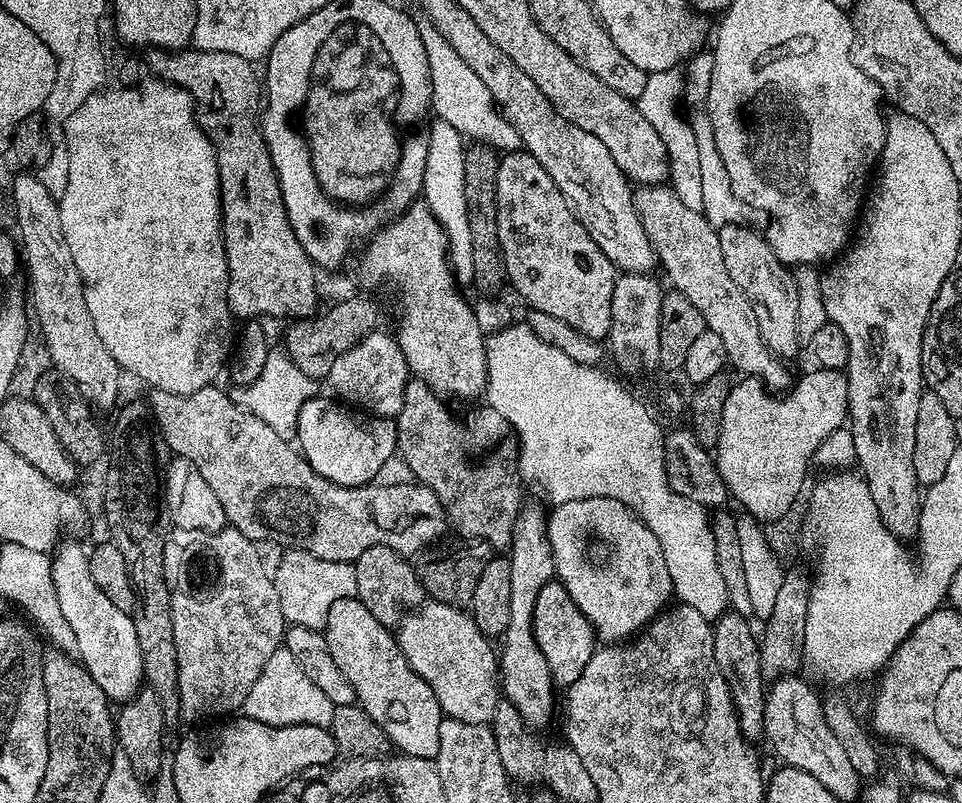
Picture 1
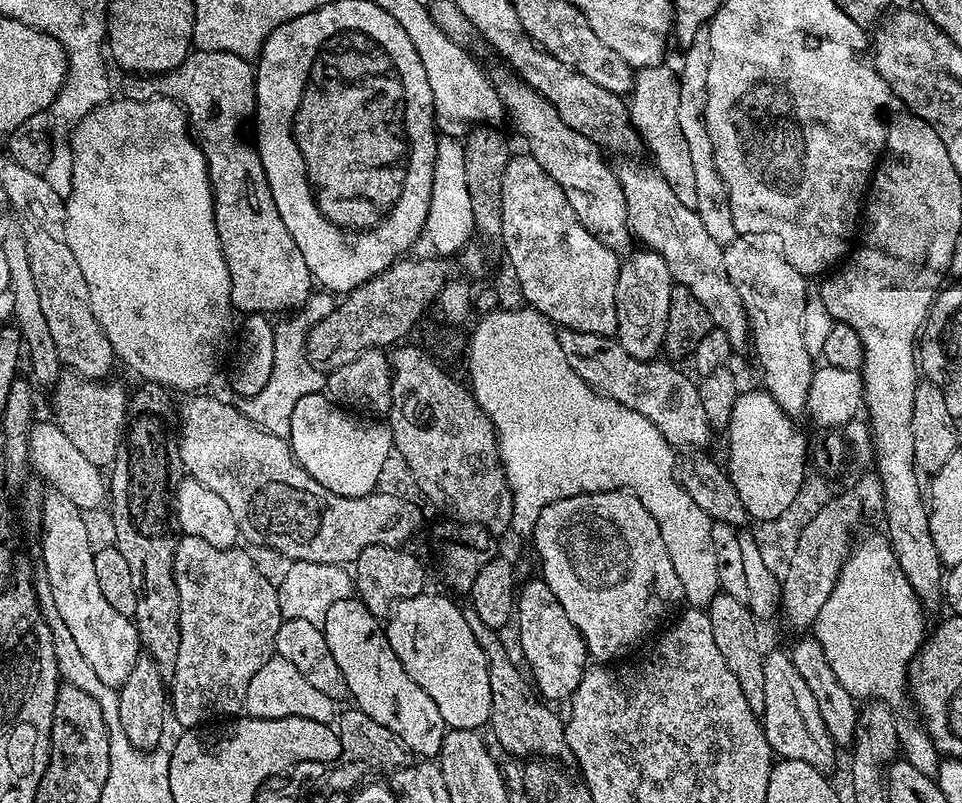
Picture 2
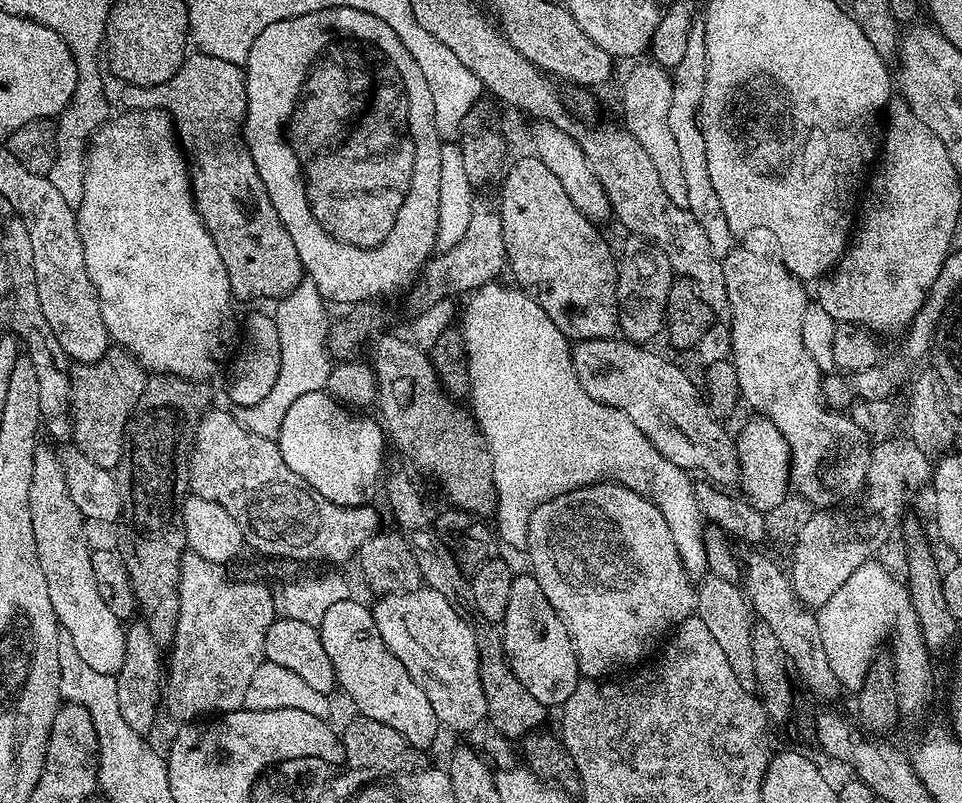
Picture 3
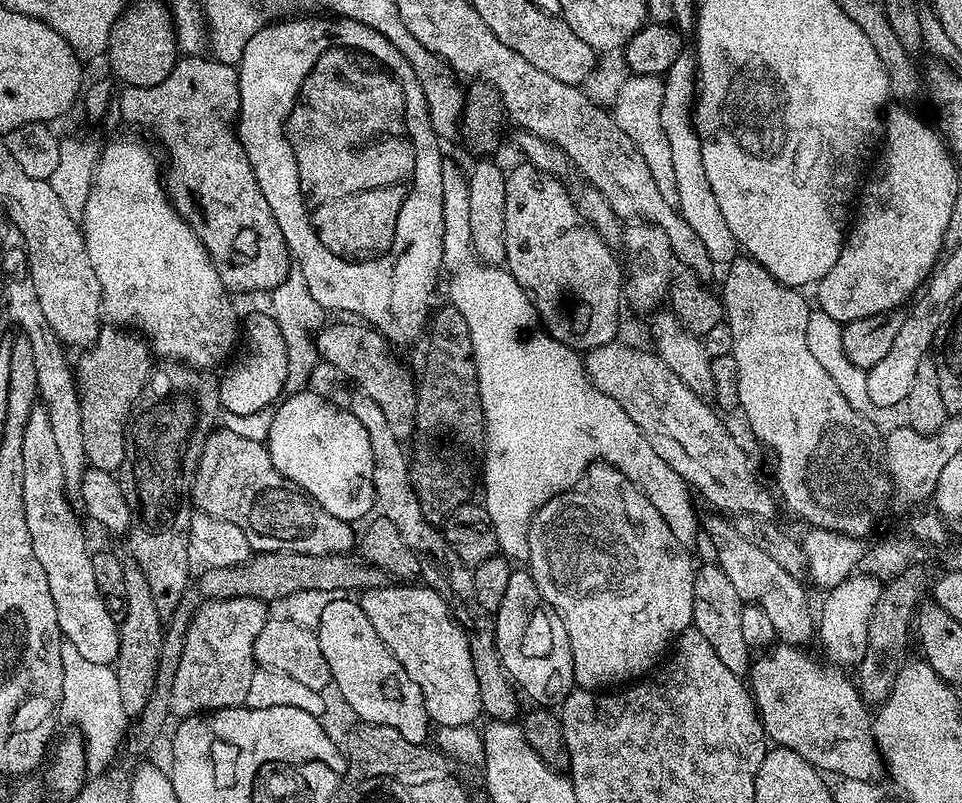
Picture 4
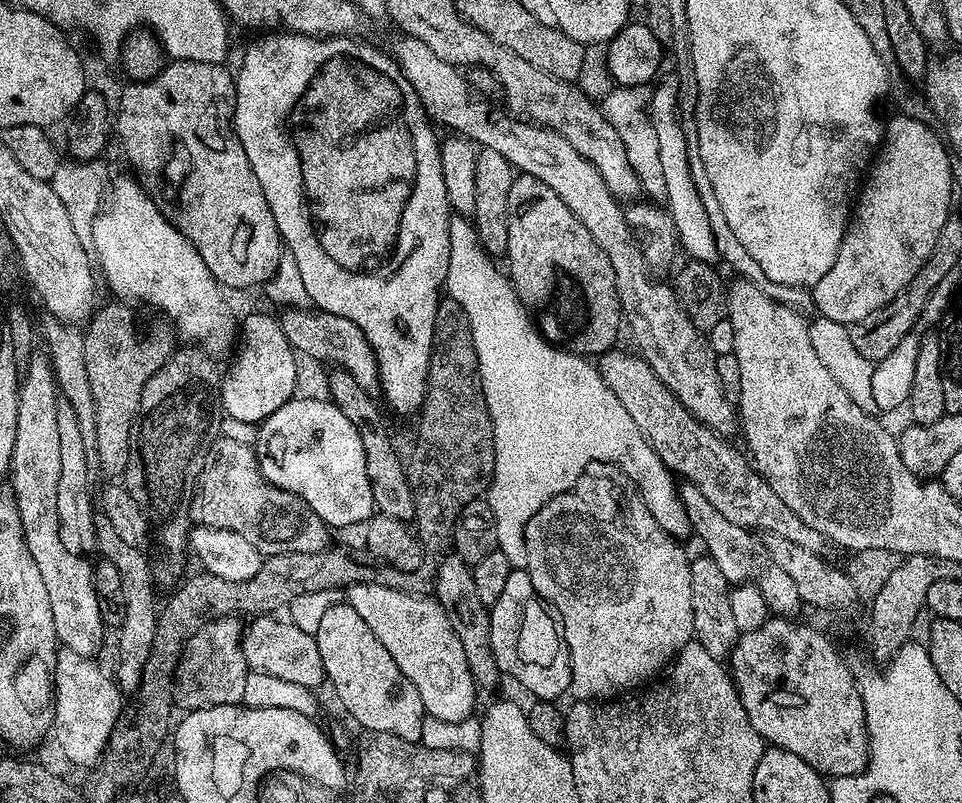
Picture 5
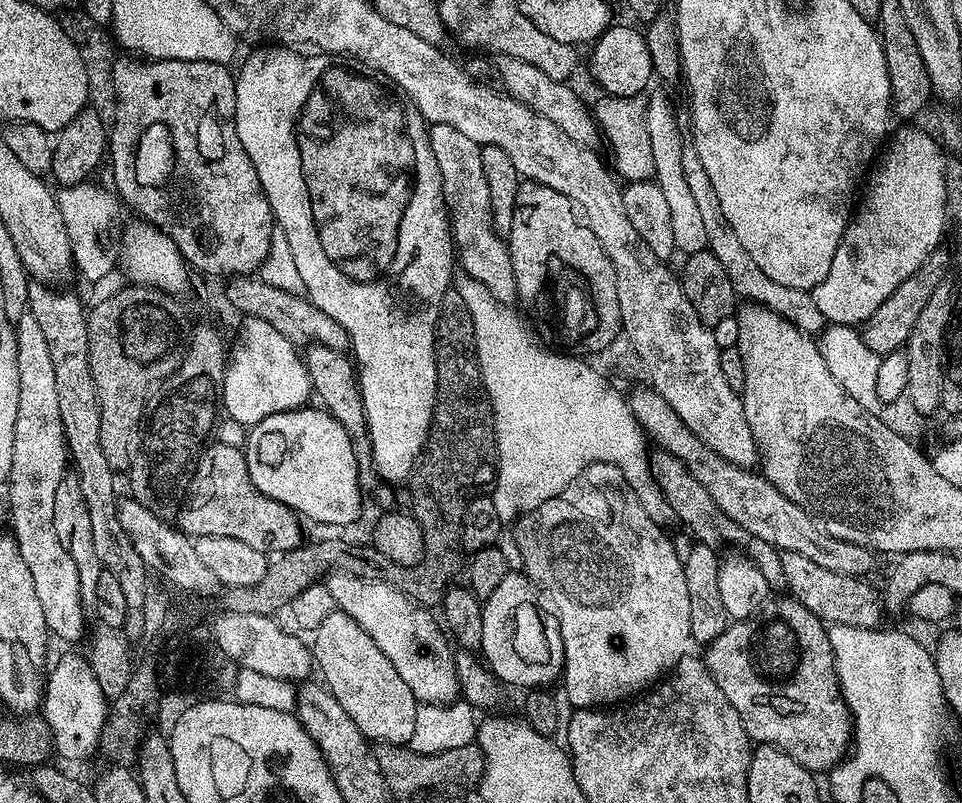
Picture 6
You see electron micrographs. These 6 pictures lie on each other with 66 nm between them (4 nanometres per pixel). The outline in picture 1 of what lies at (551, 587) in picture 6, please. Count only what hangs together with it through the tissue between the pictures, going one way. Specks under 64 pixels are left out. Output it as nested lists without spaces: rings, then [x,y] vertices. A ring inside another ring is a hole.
[[[582,498],[555,505],[551,510],[553,512],[547,513],[547,520],[556,567],[555,579],[564,585],[570,598],[574,598],[582,614],[592,624],[597,641],[627,641],[669,607],[674,593],[662,546],[631,508],[614,498]]]

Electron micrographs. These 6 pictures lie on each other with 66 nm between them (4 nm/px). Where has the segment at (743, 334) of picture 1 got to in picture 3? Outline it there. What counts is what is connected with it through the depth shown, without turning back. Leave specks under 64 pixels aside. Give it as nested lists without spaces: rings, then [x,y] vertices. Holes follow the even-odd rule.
[[[596,124],[593,128],[584,128],[580,133],[576,132],[574,137],[581,146],[582,154],[586,156],[586,162],[605,188],[612,208],[611,215],[616,220],[620,219],[622,227],[632,231],[629,233],[657,244],[666,258],[670,258],[673,273],[689,280],[702,302],[706,302],[713,313],[727,313],[728,295],[723,263],[710,250],[710,242],[706,239],[702,226],[698,226],[687,208],[670,202],[649,155],[646,150],[642,150],[642,146],[638,146],[638,138],[634,138],[634,134],[630,134],[627,128],[615,128],[612,124]]]

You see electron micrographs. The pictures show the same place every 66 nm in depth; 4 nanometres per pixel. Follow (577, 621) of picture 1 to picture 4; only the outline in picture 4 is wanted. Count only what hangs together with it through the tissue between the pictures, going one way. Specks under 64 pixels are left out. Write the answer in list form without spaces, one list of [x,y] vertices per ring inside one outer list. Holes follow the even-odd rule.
[[[513,570],[506,585],[506,598],[494,614],[496,641],[502,666],[509,680],[524,692],[536,706],[559,706],[574,691],[574,658],[570,654],[570,638],[562,618],[542,598],[532,573]]]

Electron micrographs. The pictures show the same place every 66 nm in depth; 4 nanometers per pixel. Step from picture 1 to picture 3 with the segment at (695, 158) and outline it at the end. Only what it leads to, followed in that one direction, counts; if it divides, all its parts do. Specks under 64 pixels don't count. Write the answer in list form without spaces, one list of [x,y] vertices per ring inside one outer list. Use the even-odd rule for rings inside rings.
[[[655,62],[640,64],[624,80],[624,97],[620,104],[624,107],[623,127],[628,129],[634,138],[638,138],[638,146],[646,150],[650,162],[658,171],[662,188],[676,206],[688,208],[686,178],[682,173],[682,157],[679,155],[678,142],[670,129],[669,114],[673,82],[671,73]]]

